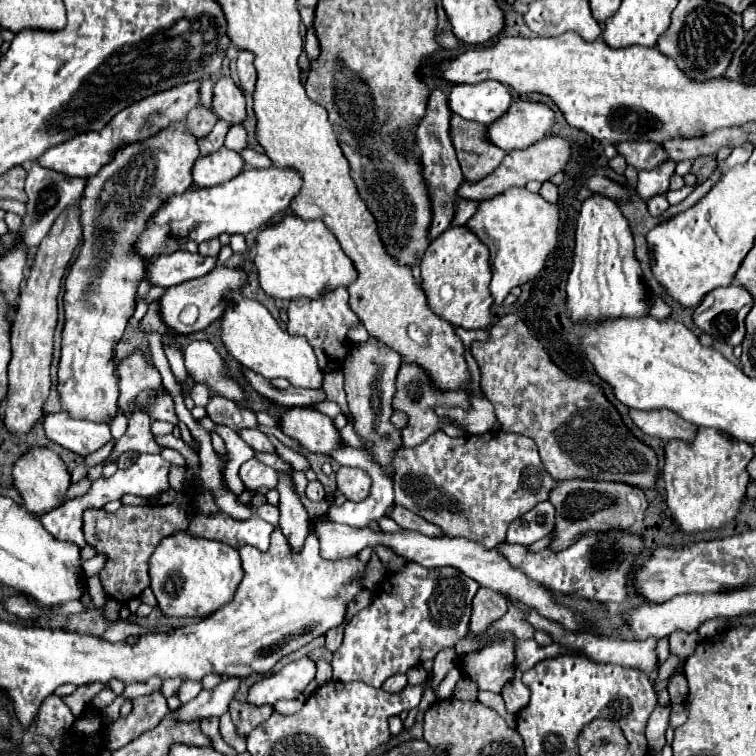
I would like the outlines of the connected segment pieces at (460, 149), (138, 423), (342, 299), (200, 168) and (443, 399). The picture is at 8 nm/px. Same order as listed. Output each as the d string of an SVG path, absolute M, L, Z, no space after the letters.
M452 116L450 134L454 136L452 140L462 166L462 174L470 184L492 174L506 156L502 148L488 140L488 130L482 124L472 124L460 120L460 116Z
M134 412L128 420L128 430L126 434L116 440L116 446L112 450L112 454L108 456L108 462L116 460L120 454L124 452L152 452L152 454L159 454L161 446L156 444L154 440L154 434L150 432L150 416L144 414L144 412Z
M338 288L334 292L324 294L318 300L310 298L296 298L288 306L288 326L286 330L296 336L306 336L312 348L316 348L318 364L322 372L342 368L342 362L348 354L348 328L358 322L356 314L348 308L348 290Z
M220 148L214 154L200 156L192 168L192 176L196 186L216 186L232 180L244 170L244 160L238 152Z
M402 364L398 378L396 378L396 396L392 400L392 408L396 412L404 412L408 416L408 424L400 430L402 432L402 444L408 448L414 448L422 444L430 434L436 430L442 430L444 424L452 424L450 418L442 418L436 414L436 406L446 406L446 408L464 408L470 410L472 402L468 398L468 392L464 388L452 390L452 392L440 392L434 388L432 380L428 380L428 374L418 368L418 364Z

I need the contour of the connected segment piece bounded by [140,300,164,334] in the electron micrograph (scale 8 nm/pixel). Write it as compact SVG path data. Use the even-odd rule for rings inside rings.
M154 300L154 302L150 302L150 308L148 308L148 312L146 312L146 316L142 318L142 328L144 330L156 330L156 332L164 332L164 324L162 324L162 320L160 320L160 306L158 306L158 300Z

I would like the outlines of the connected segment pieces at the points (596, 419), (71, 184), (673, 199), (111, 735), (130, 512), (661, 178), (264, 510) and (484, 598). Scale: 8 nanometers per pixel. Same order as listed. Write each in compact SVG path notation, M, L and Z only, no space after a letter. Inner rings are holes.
M516 314L502 316L490 328L488 342L472 342L472 356L480 364L482 370L482 390L486 398L492 402L496 410L496 418L502 424L504 432L516 432L530 436L538 450L546 472L556 480L612 480L626 482L644 490L654 490L658 478L658 458L656 452L640 442L630 428L624 424L622 416L614 408L614 404L606 398L604 390L598 384L576 380L560 370L544 346L530 334L526 324Z
M38 160L32 162L32 168L26 176L26 194L28 194L28 214L24 216L24 230L22 230L22 240L28 246L38 246L42 242L42 238L50 232L50 226L54 224L54 220L70 206L80 202L80 196L86 188L86 180L80 178L70 178L64 176L62 172L52 172L48 168L44 168Z
M694 184L694 186L684 186L684 188L674 190L674 192L670 190L670 192L666 194L666 198L668 198L670 204L678 204L678 202L682 202L686 196L690 196L694 190L696 190L696 184Z
M160 692L150 696L140 696L132 700L132 712L126 718L118 718L108 726L108 748L114 752L124 744L138 738L142 732L158 726L158 722L168 712L166 698Z
M172 502L166 506L124 506L109 513L103 508L84 510L84 536L98 552L108 556L104 570L100 572L102 586L106 594L118 602L128 602L140 596L150 586L148 560L162 538L176 534L176 530L186 530L192 520L192 508L182 502Z
M668 160L664 162L662 166L650 170L650 172L640 172L638 174L638 186L636 186L636 194L648 202L652 196L656 194L664 194L668 192L668 182L670 182L670 176L674 174L674 168L676 168L676 162Z
M264 504L264 506L260 506L260 508L256 510L256 514L258 514L262 520L270 522L270 524L278 524L278 506Z
M488 588L478 590L474 602L472 602L472 618L470 618L470 632L480 634L488 628L488 624L492 624L494 620L498 620L500 616L506 614L508 610L508 600L504 600L504 596L500 596L498 592L492 592Z

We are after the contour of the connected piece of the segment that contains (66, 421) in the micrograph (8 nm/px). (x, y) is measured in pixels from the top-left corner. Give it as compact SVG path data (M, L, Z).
M66 412L46 414L44 416L46 436L60 444L66 450L72 450L80 456L88 456L102 448L112 436L108 424L94 424L88 420L70 418Z

